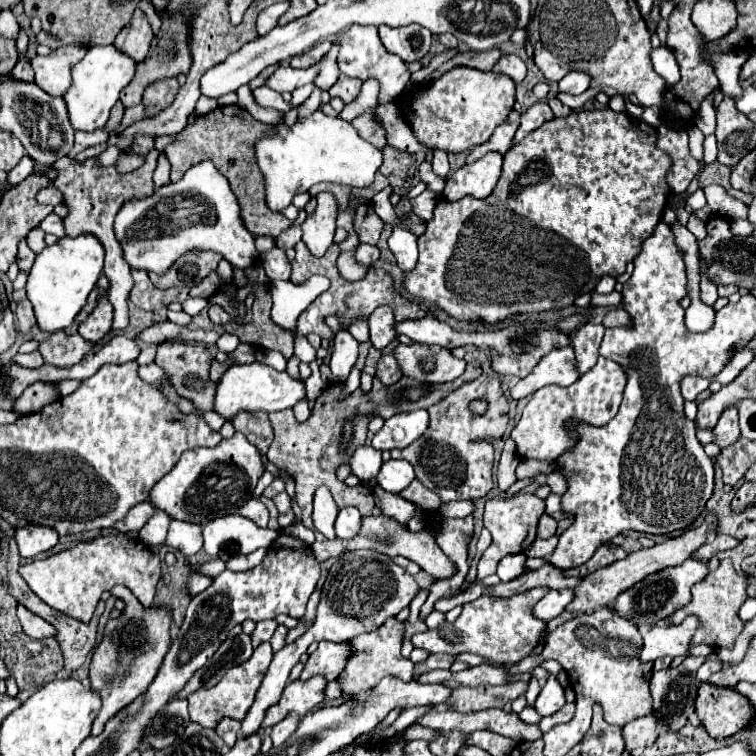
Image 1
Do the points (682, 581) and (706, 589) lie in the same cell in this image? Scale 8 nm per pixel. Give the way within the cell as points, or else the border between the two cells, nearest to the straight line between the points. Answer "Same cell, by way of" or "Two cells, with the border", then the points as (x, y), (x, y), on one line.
Two cells, with the border (669, 618), (679, 608), (682, 608), (691, 601), (692, 587), (697, 582), (704, 580), (705, 576), (710, 572)

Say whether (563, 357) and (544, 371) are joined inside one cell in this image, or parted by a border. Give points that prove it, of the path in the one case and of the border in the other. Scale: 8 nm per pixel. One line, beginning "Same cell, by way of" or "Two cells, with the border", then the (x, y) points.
Same cell, by way of (555, 366)

